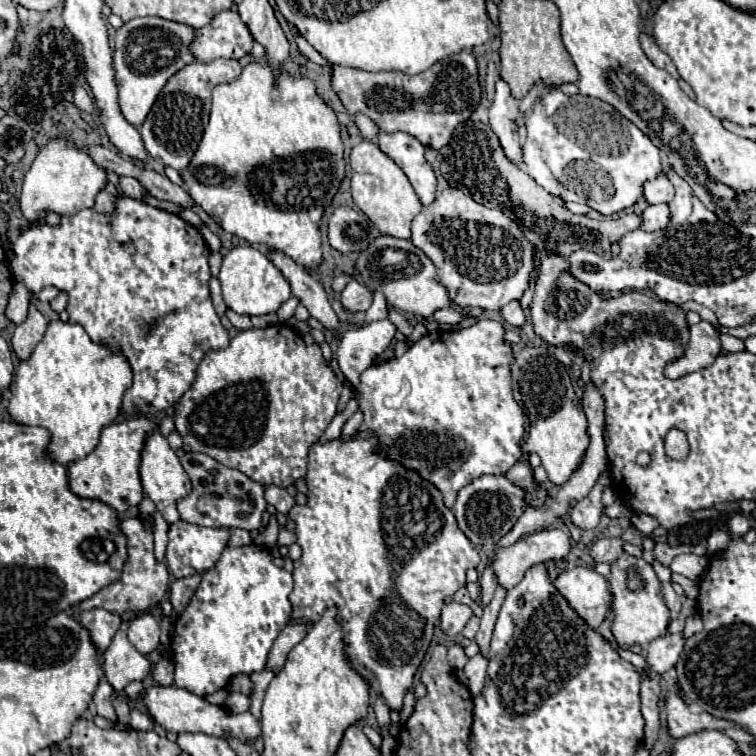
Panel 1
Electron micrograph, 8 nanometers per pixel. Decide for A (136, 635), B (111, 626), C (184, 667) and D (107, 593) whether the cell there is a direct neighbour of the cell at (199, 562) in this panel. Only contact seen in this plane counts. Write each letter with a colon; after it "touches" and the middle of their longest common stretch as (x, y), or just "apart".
A: apart
B: apart
C: touches (216, 561)
D: touches (168, 569)

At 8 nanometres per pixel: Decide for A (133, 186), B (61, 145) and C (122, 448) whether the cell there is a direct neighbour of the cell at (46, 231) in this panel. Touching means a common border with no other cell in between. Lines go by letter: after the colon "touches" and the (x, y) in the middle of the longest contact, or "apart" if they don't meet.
A: touches (131, 197)
B: touches (77, 212)
C: touches (139, 416)

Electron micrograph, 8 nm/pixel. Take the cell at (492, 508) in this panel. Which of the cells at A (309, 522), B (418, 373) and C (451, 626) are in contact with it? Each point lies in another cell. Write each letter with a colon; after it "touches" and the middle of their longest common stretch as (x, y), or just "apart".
A: touches (462, 531)
B: touches (472, 481)
C: apart

